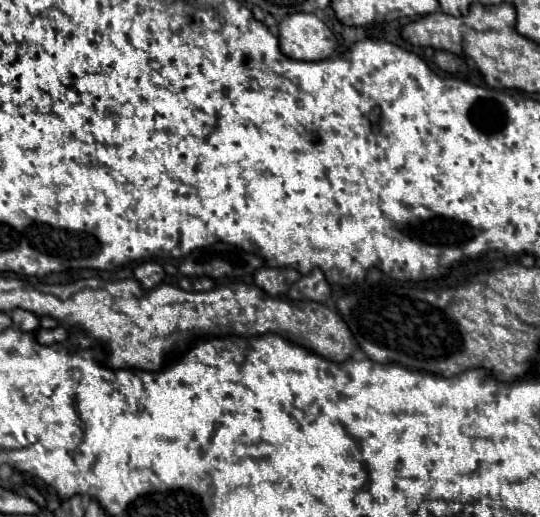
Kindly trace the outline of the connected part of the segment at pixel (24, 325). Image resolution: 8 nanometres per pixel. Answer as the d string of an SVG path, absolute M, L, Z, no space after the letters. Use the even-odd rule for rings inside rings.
M27 310L11 312L11 320L13 320L13 326L23 332L35 332L39 328L39 318Z

